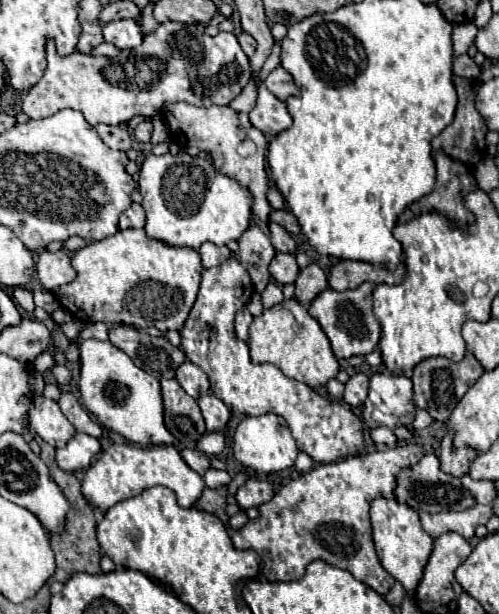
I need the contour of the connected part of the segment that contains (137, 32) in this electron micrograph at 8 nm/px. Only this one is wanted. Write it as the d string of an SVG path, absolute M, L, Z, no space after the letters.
M120 19L120 21L110 21L104 25L104 41L116 45L118 49L132 49L138 47L144 39L142 25L136 23L134 19Z

